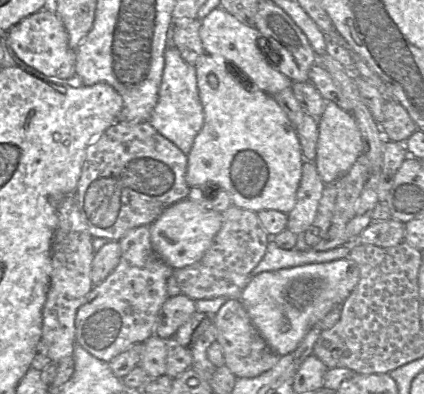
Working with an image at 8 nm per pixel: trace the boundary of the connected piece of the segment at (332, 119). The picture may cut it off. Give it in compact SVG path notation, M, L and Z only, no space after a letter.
M327 102L323 114L318 118L319 136L314 163L325 185L335 183L344 175L363 153L363 139L352 113L334 102Z

